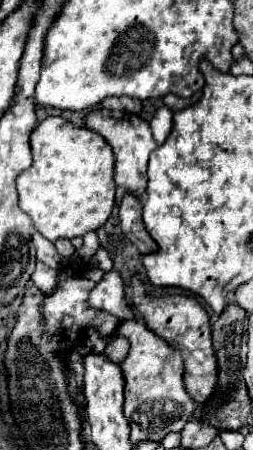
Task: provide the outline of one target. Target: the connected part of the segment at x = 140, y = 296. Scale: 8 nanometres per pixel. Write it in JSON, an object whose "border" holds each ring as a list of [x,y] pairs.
{"border":[[[138,275],[132,277],[132,303],[142,313],[146,327],[156,333],[158,337],[166,339],[170,347],[182,353],[184,357],[184,387],[190,397],[204,405],[210,395],[216,391],[216,355],[212,351],[212,337],[210,337],[210,319],[206,311],[196,303],[196,299],[184,295],[162,295],[152,297],[146,293],[146,285],[140,281]]]}

